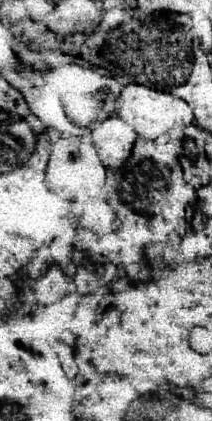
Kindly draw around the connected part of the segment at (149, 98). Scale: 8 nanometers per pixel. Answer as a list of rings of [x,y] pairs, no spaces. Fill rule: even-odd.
[[[125,84],[115,112],[119,118],[135,126],[143,138],[153,140],[159,134],[167,134],[175,126],[173,102],[175,96],[171,92],[155,90],[143,84]]]

